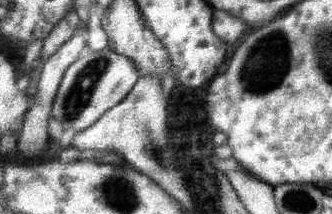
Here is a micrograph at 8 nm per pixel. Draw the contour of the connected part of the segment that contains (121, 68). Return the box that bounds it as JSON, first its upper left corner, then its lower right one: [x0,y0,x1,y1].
[52,47,139,132]

